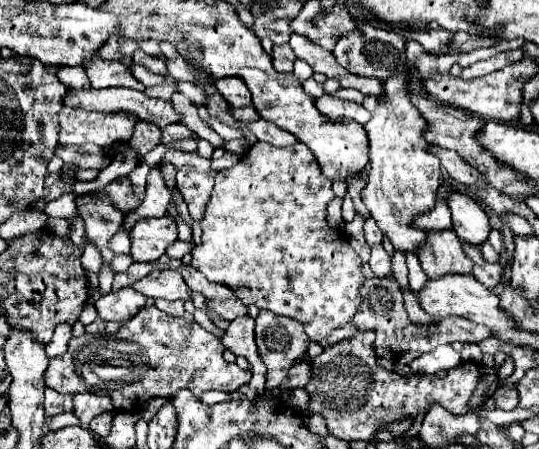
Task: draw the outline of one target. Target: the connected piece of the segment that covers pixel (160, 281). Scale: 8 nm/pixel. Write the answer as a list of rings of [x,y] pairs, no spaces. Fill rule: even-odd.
[[[164,269],[164,271],[152,271],[144,279],[134,283],[134,289],[146,297],[162,297],[162,299],[190,299],[190,289],[184,281],[184,277],[178,271]]]

